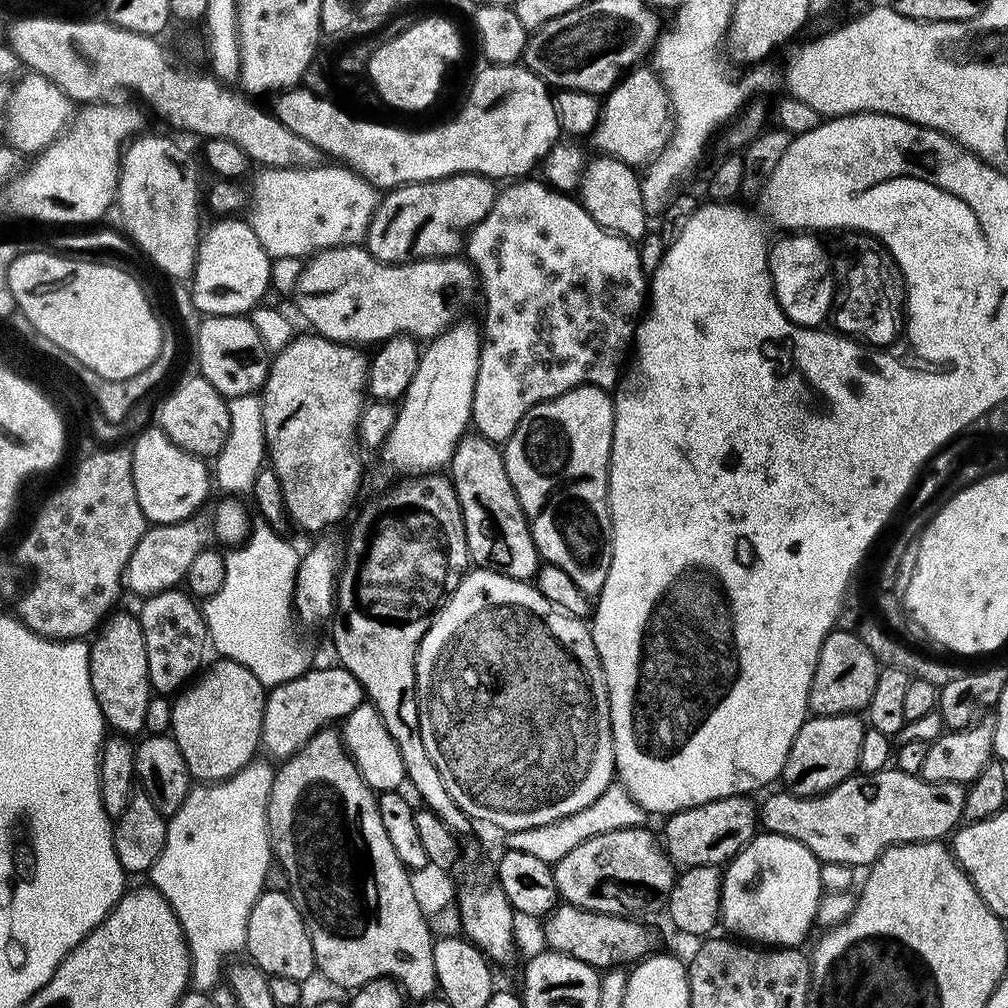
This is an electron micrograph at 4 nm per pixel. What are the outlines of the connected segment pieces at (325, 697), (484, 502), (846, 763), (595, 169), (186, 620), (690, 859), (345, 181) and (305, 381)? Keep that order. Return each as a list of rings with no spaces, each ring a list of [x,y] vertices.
[[[339,664],[328,668],[315,668],[308,669],[290,682],[269,689],[265,695],[260,743],[271,759],[288,759],[305,745],[314,733],[343,720],[365,701],[364,691],[354,674],[350,674]]]
[[[465,434],[456,444],[450,461],[450,479],[464,519],[469,561],[477,569],[497,572],[515,580],[531,581],[542,561],[530,538],[518,494],[510,486],[504,453],[479,434]]]
[[[838,714],[837,716],[812,716],[805,720],[798,730],[794,742],[788,751],[788,757],[781,772],[783,787],[795,796],[820,796],[838,786],[848,776],[859,769],[858,753],[862,750],[862,738],[866,731],[866,724],[859,715]]]
[[[596,156],[585,165],[578,194],[581,204],[592,218],[604,229],[627,236],[633,242],[645,234],[649,217],[641,192],[641,175],[637,169],[613,156]]]
[[[179,587],[143,597],[141,604],[144,605],[138,609],[138,617],[145,639],[151,691],[156,694],[179,693],[201,671],[204,647],[207,649],[210,644],[201,605]]]
[[[751,795],[727,796],[714,802],[699,804],[681,812],[671,813],[664,824],[662,843],[673,865],[694,866],[727,865],[758,832],[758,804]]]
[[[321,162],[317,164],[315,168],[264,168],[261,173],[261,176],[256,180],[256,185],[252,188],[252,192],[250,188],[250,208],[252,204],[250,223],[254,234],[258,234],[258,242],[262,242],[262,250],[266,250],[266,254],[269,258],[294,258],[295,256],[308,258],[327,248],[337,248],[343,244],[360,244],[361,241],[367,237],[372,215],[376,212],[382,196],[369,180],[363,180],[363,178],[361,178],[357,172],[353,172],[351,168],[341,166],[336,162]]]
[[[307,334],[308,336],[293,335],[292,340],[285,348],[271,357],[268,365],[268,376],[264,380],[264,386],[259,393],[260,409],[262,410],[262,426],[264,427],[264,442],[266,445],[266,456],[270,461],[270,466],[276,471],[276,477],[282,490],[284,499],[284,510],[289,521],[292,520],[300,528],[305,528],[308,532],[320,532],[323,528],[331,526],[335,520],[340,520],[344,516],[344,511],[352,504],[352,499],[356,496],[356,491],[360,488],[360,475],[364,468],[360,465],[361,449],[358,447],[358,429],[360,426],[360,415],[364,412],[366,403],[366,389],[368,386],[368,361],[367,355],[363,356],[361,349],[355,344],[339,344],[333,340],[327,340],[324,336]]]

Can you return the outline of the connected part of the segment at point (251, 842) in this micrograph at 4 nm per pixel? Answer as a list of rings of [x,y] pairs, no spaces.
[[[253,758],[227,780],[193,787],[180,809],[167,817],[168,829],[162,854],[158,854],[154,866],[146,873],[147,879],[152,879],[149,880],[151,887],[166,898],[182,926],[192,967],[190,984],[198,992],[211,993],[221,983],[226,961],[245,951],[250,910],[265,891],[264,879],[268,876],[268,867],[274,864],[272,839],[268,837],[268,799],[274,768],[267,759],[264,760]]]

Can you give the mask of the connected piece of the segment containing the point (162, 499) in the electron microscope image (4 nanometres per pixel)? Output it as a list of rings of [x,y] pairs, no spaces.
[[[151,426],[133,444],[130,444],[132,454],[132,473],[134,474],[134,494],[138,494],[138,506],[142,506],[142,514],[148,520],[149,525],[157,524],[181,524],[183,520],[193,519],[197,515],[196,511],[207,505],[208,491],[213,491],[214,480],[210,475],[203,459],[186,450],[182,450],[158,426]]]

